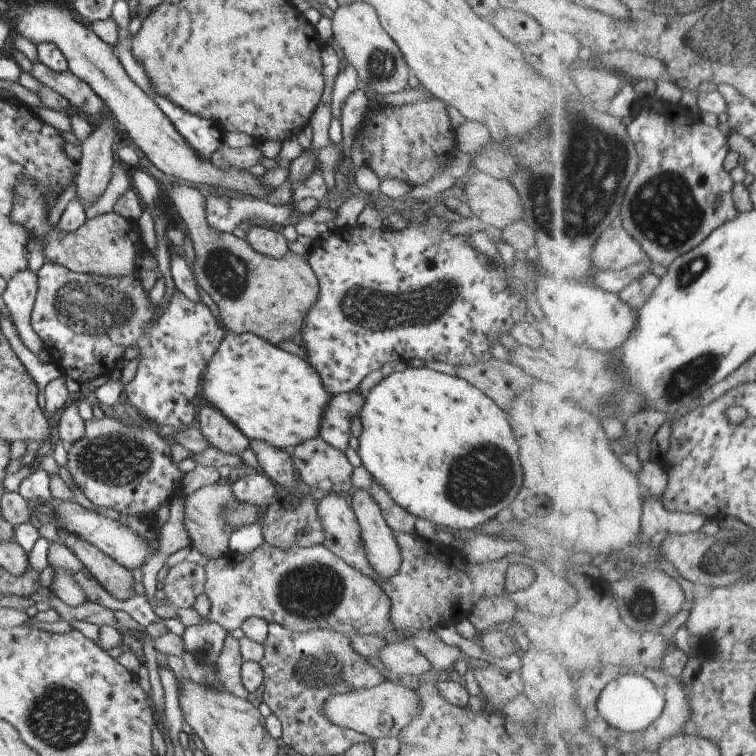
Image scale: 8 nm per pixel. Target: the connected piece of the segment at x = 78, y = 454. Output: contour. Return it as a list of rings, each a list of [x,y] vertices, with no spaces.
[[[103,416],[84,422],[83,438],[66,446],[67,472],[83,496],[97,508],[112,508],[119,514],[146,518],[178,493],[183,475],[169,458],[169,439],[161,438],[154,426],[131,426]]]

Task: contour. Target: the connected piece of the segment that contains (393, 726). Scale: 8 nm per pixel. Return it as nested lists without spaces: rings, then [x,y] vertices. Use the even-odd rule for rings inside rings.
[[[385,680],[371,688],[355,688],[331,694],[321,702],[319,708],[331,724],[353,730],[374,741],[398,735],[399,730],[421,712],[421,700],[413,688]]]

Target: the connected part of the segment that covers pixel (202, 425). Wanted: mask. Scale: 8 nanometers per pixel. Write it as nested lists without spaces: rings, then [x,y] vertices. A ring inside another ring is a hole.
[[[198,399],[196,416],[198,430],[209,442],[210,449],[241,455],[249,447],[247,438],[219,410],[209,406],[207,402],[200,402]]]

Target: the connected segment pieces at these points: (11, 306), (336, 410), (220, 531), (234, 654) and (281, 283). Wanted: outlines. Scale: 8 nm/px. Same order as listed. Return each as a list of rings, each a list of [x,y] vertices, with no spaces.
[[[29,268],[7,278],[5,290],[1,294],[19,341],[33,356],[37,356],[44,348],[43,342],[30,326],[30,313],[36,294],[37,276]]]
[[[356,391],[331,395],[327,408],[321,414],[316,438],[344,452],[348,448],[350,436],[349,420],[351,416],[357,415],[359,408],[363,406],[363,400],[364,397]]]
[[[222,480],[213,485],[203,486],[191,494],[183,495],[185,498],[185,506],[183,506],[183,528],[185,528],[185,532],[187,532],[187,536],[189,538],[189,542],[191,542],[190,546],[193,546],[197,549],[197,551],[208,560],[217,560],[221,555],[227,554],[228,551],[228,539],[231,536],[231,532],[234,532],[233,526],[229,526],[223,518],[221,518],[221,510],[225,508],[225,506],[237,506],[237,500],[233,498],[233,494],[231,494],[231,483],[228,480]]]
[[[227,633],[223,646],[215,658],[215,680],[221,689],[241,699],[247,698],[247,690],[240,682],[240,667],[242,659],[239,652],[238,641]]]
[[[173,182],[167,190],[167,198],[171,201],[179,220],[185,224],[186,236],[193,246],[194,258],[190,269],[193,280],[215,303],[221,325],[233,334],[250,333],[273,345],[281,344],[287,341],[287,338],[299,336],[303,314],[313,306],[317,298],[317,280],[311,268],[307,266],[305,256],[288,252],[283,258],[269,258],[255,252],[245,240],[235,238],[231,233],[213,230],[205,219],[204,197],[193,187]]]

